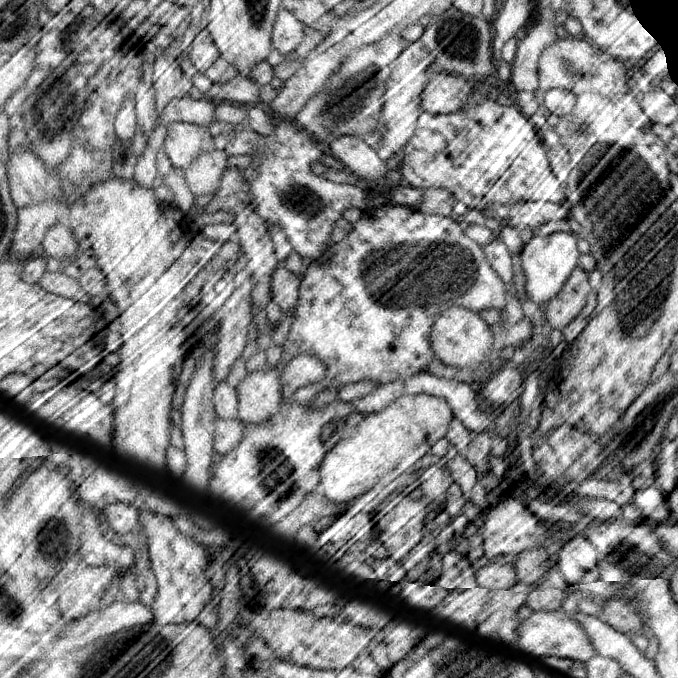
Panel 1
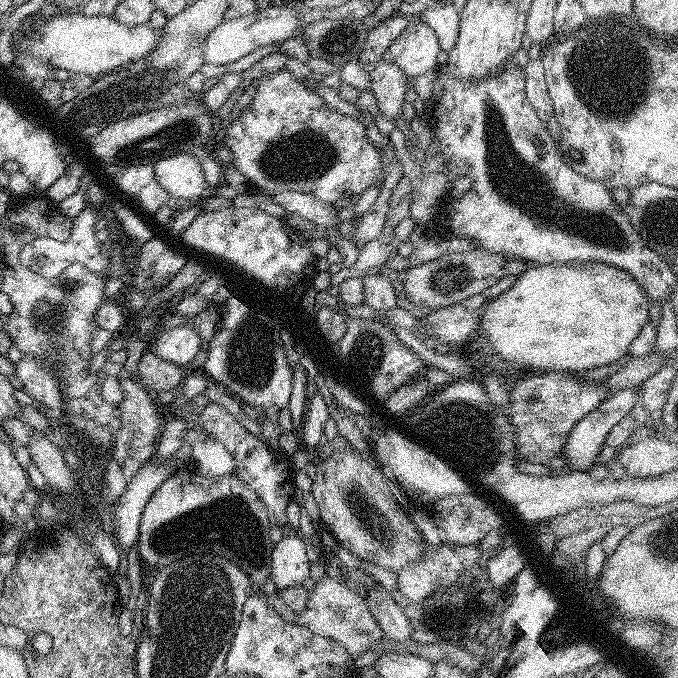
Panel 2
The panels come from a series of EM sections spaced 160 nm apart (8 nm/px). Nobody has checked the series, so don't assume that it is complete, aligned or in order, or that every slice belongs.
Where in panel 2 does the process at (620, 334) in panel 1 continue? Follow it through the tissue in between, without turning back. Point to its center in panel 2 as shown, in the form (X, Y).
(51, 325)

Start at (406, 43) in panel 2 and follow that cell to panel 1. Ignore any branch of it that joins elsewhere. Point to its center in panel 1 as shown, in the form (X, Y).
(183, 145)

